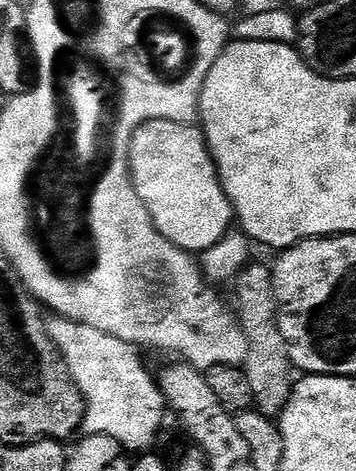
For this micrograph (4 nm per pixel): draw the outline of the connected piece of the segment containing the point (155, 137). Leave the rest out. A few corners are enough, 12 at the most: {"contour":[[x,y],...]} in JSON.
{"contour":[[141,122],[128,166],[162,237],[201,253],[234,212],[199,126]]}

